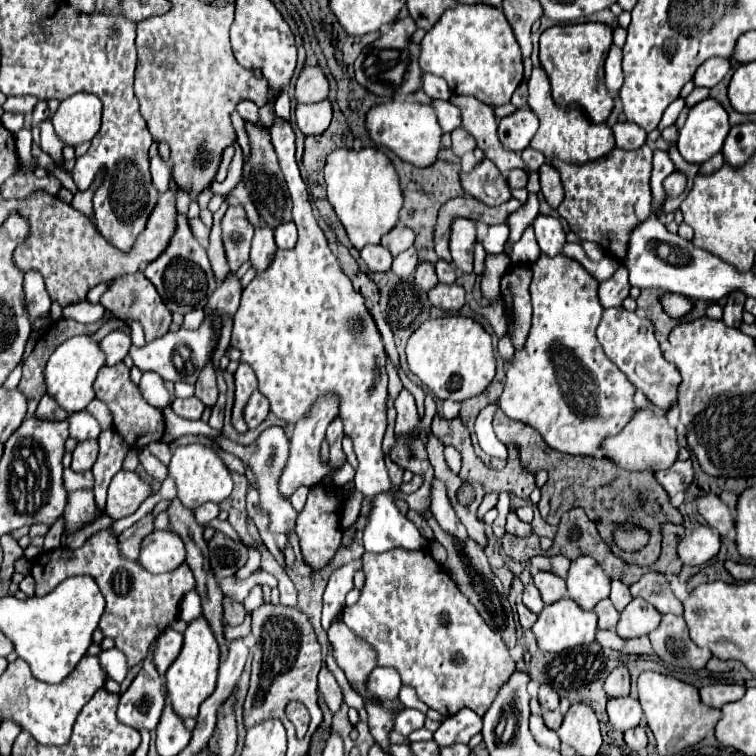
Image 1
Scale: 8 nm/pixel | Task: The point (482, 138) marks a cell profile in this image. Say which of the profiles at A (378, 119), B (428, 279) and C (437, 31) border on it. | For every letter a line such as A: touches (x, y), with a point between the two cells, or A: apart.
A: apart
B: apart
C: touches (473, 97)

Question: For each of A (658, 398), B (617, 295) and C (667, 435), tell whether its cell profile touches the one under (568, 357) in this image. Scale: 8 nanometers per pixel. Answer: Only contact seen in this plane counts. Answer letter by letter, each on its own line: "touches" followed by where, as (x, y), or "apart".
A: touches (609, 357)
B: touches (599, 296)
C: touches (615, 434)

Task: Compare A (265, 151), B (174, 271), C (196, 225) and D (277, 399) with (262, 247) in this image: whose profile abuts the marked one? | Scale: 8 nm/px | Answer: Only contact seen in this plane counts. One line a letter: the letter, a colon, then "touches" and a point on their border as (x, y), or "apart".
A: touches (268, 226)
B: apart
C: apart
D: touches (269, 263)

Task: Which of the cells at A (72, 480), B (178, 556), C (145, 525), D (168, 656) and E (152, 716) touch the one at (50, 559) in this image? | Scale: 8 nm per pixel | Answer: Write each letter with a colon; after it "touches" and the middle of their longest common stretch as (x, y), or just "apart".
A: apart
B: touches (157, 573)
C: touches (120, 552)
D: touches (166, 630)
E: touches (146, 656)

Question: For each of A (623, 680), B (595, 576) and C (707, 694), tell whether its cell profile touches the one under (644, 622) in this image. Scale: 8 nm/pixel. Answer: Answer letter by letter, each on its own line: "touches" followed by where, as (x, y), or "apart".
A: apart
B: apart
C: apart

